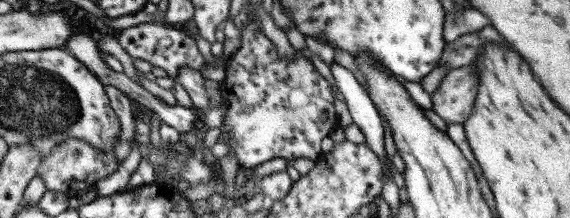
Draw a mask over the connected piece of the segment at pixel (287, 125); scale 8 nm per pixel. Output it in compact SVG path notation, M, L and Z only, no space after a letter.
M251 22L241 34L241 48L227 61L227 75L221 84L221 96L226 108L219 138L228 142L230 153L243 167L253 169L274 158L295 160L303 157L318 162L323 155L321 140L331 137L339 124L339 116L335 112L335 93L303 50L296 50L294 58L281 58L275 43L267 38L267 31L262 28L261 33Z

